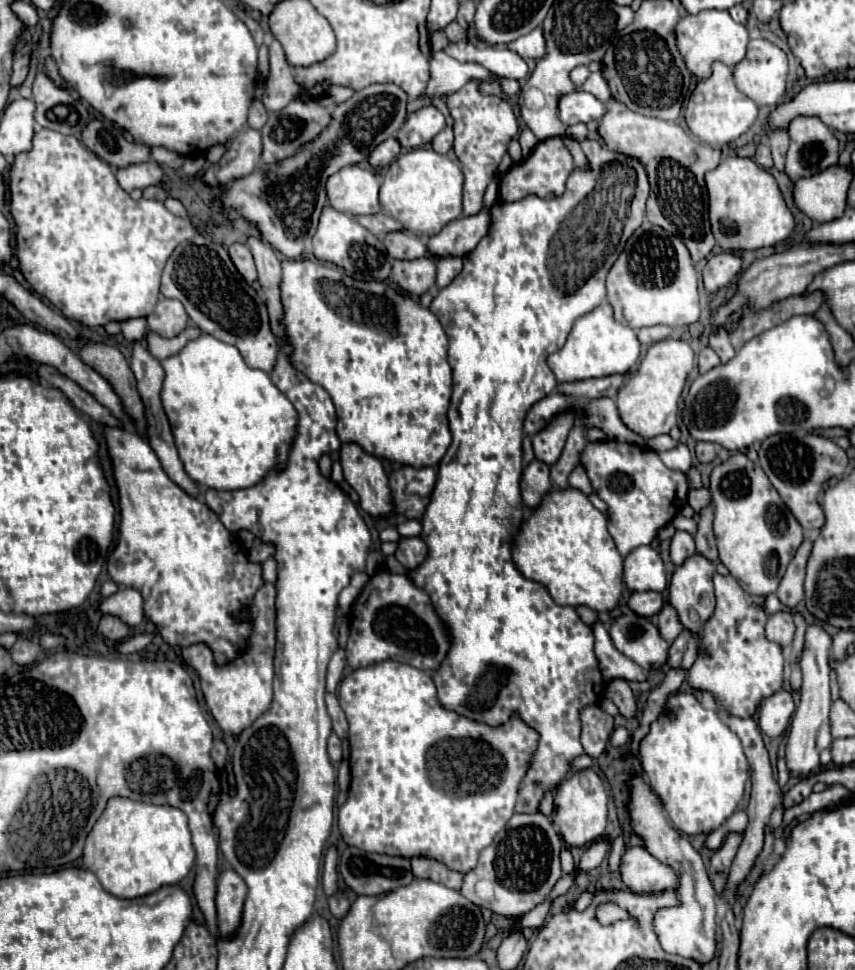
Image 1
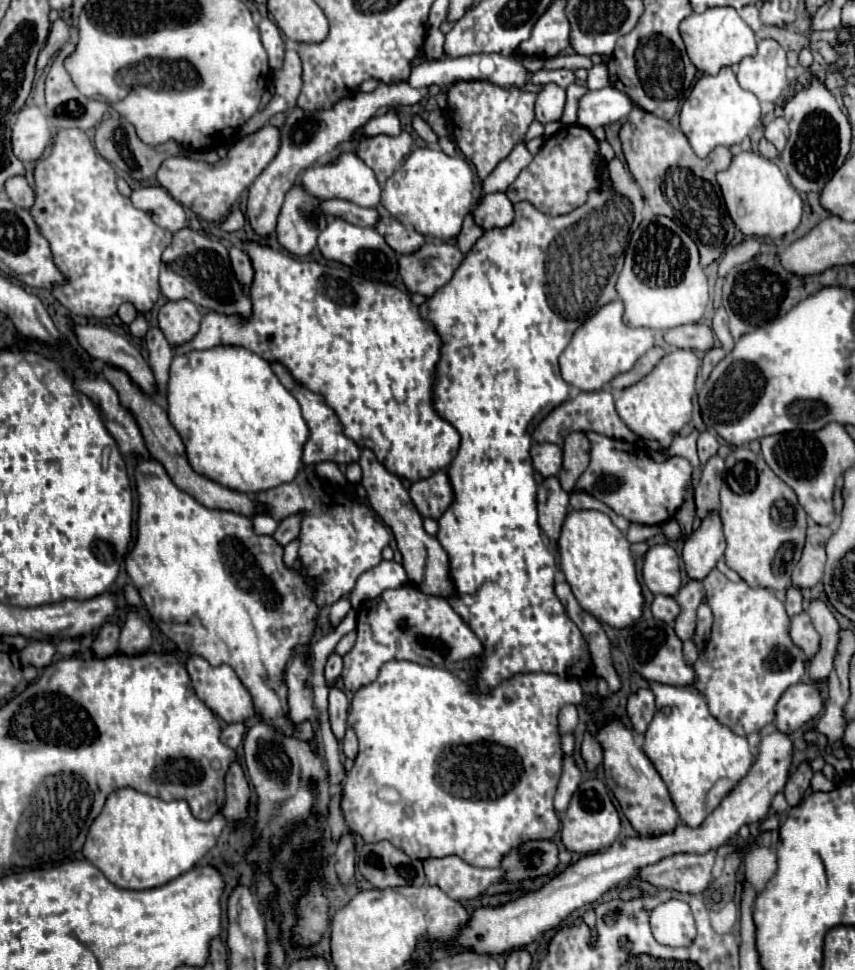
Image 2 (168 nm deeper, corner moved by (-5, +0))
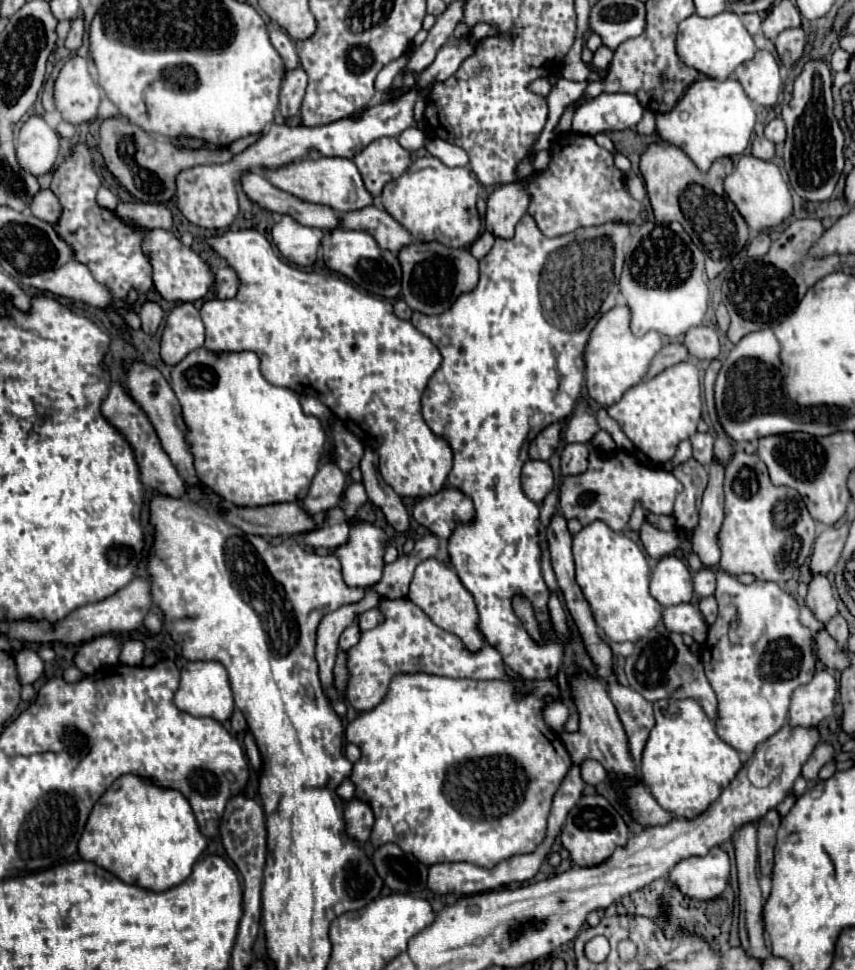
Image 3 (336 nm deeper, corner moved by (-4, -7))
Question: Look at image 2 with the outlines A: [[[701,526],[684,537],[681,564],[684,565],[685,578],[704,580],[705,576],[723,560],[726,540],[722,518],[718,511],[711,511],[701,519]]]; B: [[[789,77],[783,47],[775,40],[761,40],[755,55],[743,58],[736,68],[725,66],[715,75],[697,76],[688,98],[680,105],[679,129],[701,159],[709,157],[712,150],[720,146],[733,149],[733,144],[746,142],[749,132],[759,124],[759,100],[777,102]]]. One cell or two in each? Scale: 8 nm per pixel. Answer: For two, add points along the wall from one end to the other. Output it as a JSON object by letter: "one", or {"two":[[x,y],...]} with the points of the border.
{"A":"one","B":{"two":[[735,68],[734,72],[738,83],[744,89],[750,91],[758,100]]}}

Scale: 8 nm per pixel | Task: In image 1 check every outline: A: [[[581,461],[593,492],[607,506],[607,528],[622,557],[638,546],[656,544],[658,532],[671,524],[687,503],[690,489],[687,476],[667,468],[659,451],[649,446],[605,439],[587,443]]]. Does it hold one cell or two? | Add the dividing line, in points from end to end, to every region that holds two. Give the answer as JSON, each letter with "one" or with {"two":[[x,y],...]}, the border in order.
{"A":"one"}

